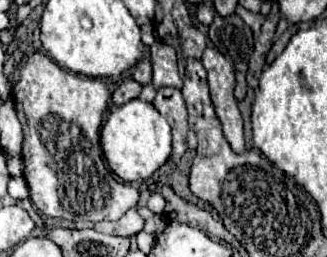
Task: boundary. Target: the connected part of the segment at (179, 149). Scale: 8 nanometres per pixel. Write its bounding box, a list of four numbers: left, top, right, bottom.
[154,87,188,163]

